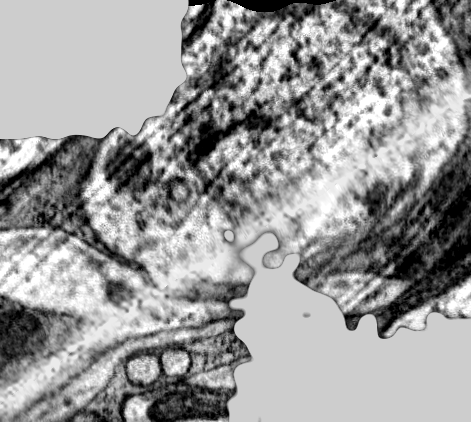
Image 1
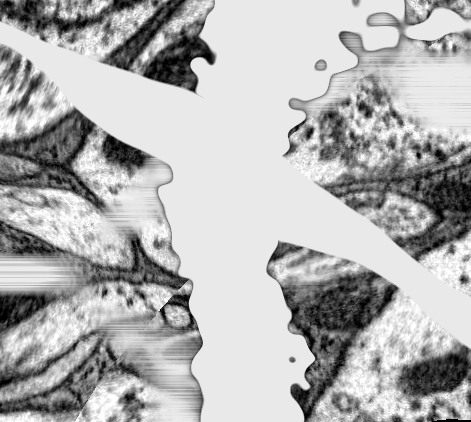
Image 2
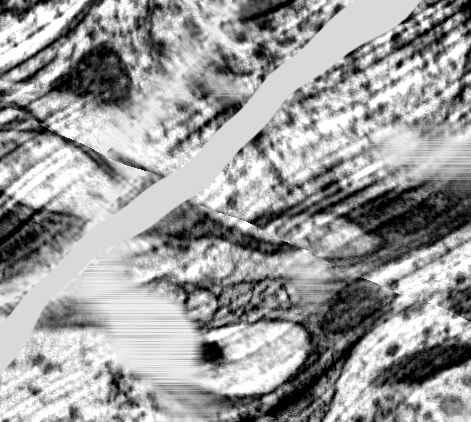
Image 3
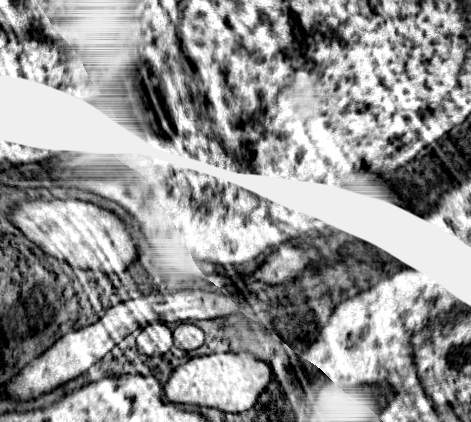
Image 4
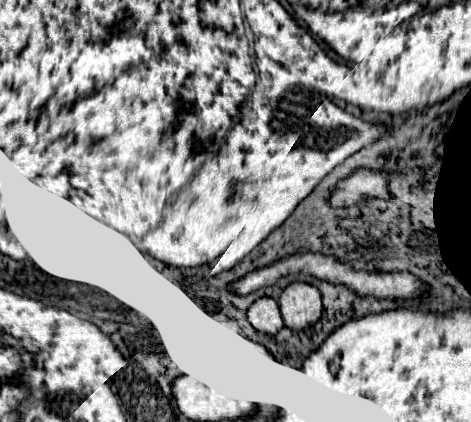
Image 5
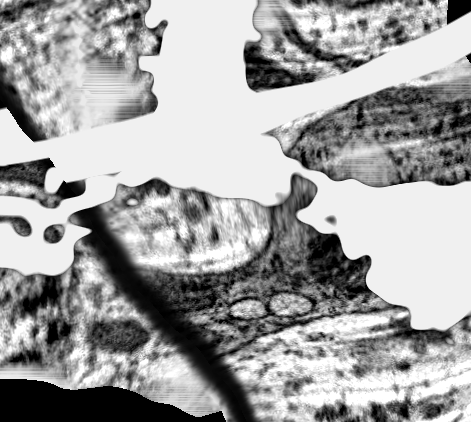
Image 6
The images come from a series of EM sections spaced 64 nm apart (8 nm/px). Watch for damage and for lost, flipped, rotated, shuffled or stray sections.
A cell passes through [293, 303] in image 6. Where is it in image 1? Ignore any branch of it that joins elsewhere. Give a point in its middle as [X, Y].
[145, 369]

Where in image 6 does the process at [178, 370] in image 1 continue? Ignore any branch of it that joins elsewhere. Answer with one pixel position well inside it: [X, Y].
[247, 309]

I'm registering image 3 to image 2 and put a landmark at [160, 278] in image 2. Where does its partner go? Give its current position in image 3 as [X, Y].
[216, 228]

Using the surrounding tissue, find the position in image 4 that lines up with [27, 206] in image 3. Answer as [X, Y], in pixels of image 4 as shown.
[65, 274]

